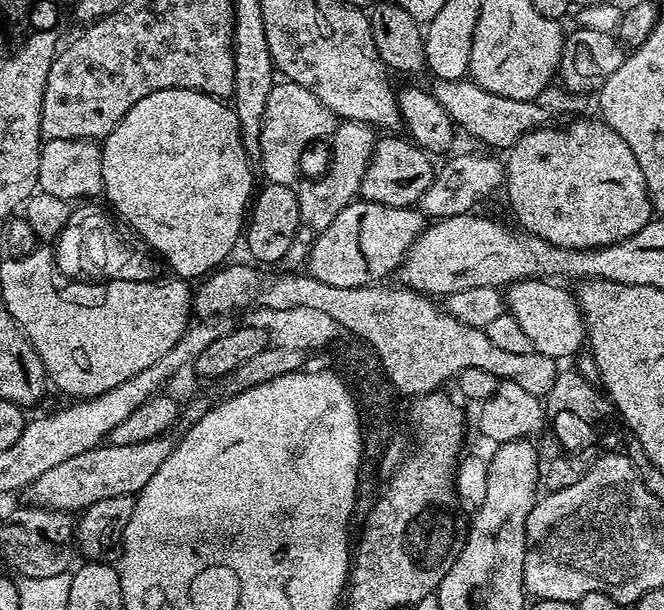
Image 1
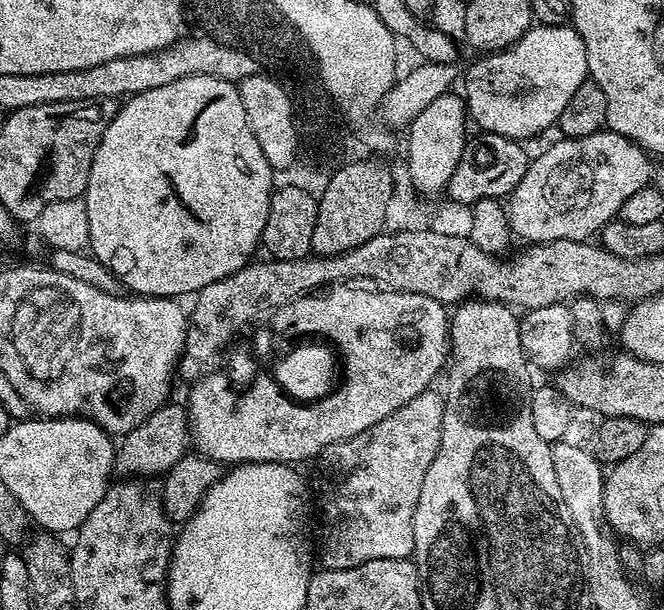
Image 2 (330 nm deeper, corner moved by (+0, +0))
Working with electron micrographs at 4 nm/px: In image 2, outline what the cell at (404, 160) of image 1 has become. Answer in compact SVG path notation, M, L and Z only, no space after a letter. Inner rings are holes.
M481 131L467 141L464 153L454 170L450 174L450 182L446 189L446 196L454 203L473 205L480 199L507 198L516 189L518 182L522 182L522 174L526 174L530 163L530 155L523 143L511 140L502 134Z

